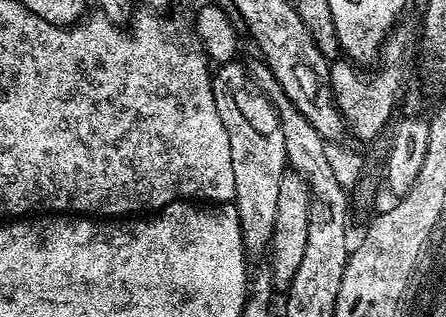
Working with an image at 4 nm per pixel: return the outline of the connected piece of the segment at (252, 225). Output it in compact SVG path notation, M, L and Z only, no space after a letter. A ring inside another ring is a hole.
M242 62L220 63L214 68L211 76L213 85L213 101L217 101L217 114L221 116L221 125L225 125L225 133L229 133L229 154L233 157L233 185L235 198L233 200L243 234L243 246L252 256L268 250L271 244L273 225L277 221L277 193L281 193L281 177L288 170L289 164L285 153L285 135L281 133L279 114L276 113L270 99L262 93L256 93L257 88Z

